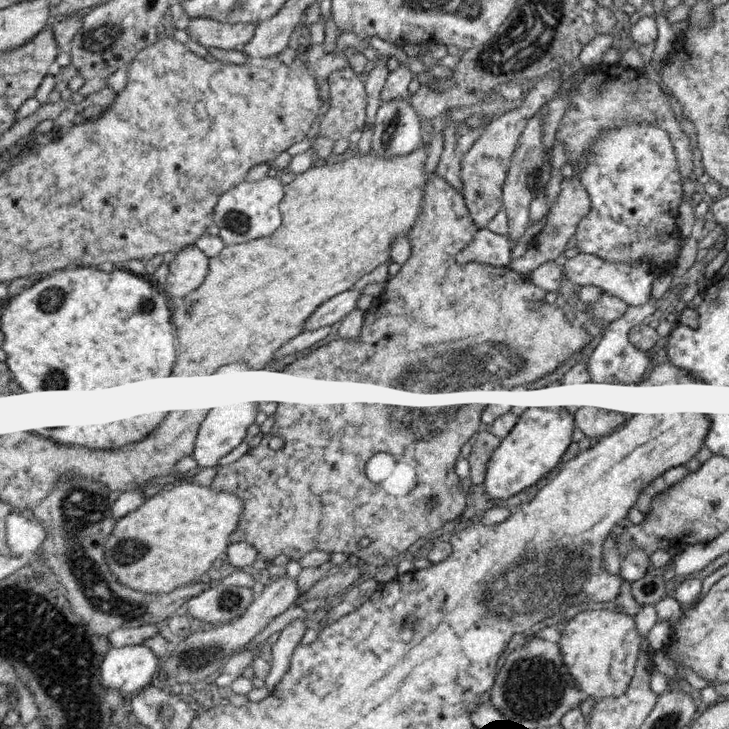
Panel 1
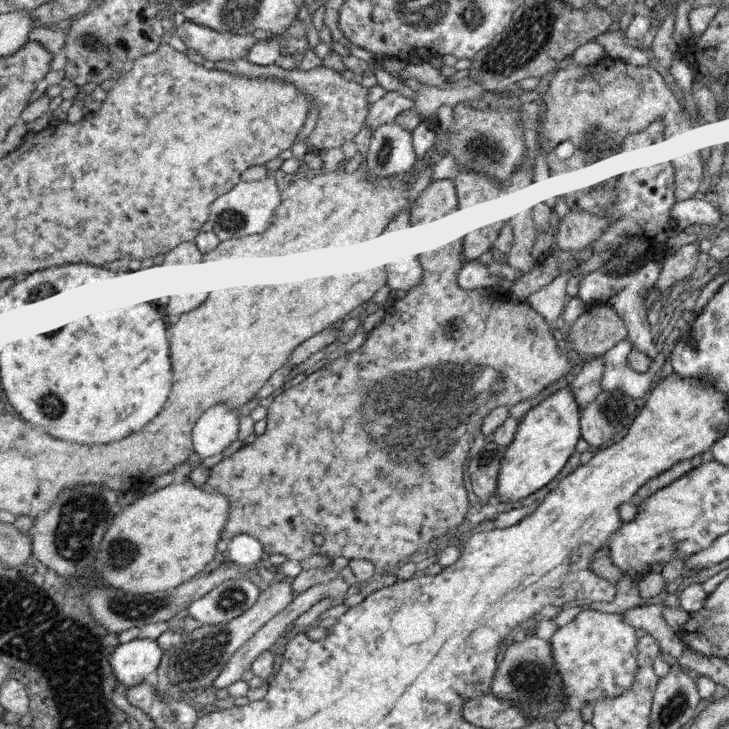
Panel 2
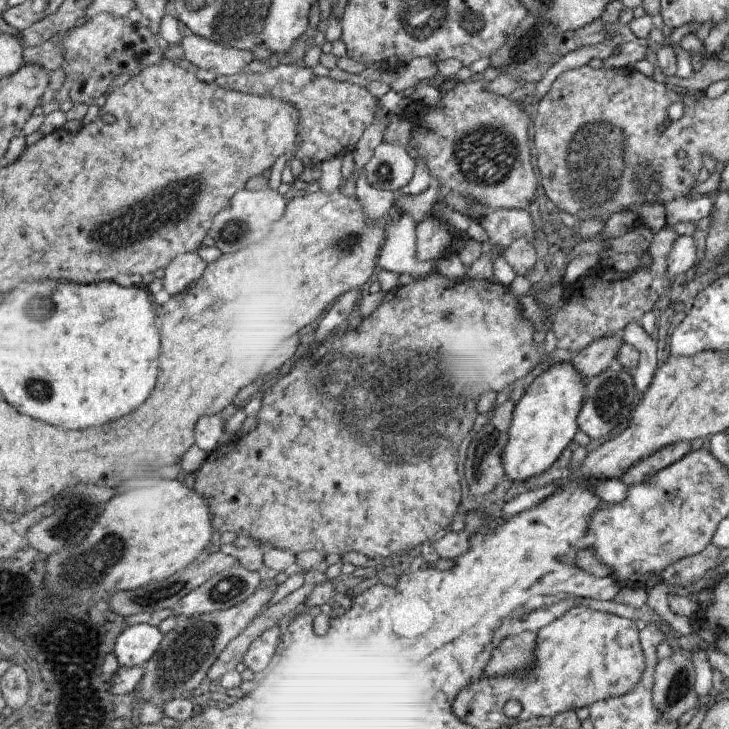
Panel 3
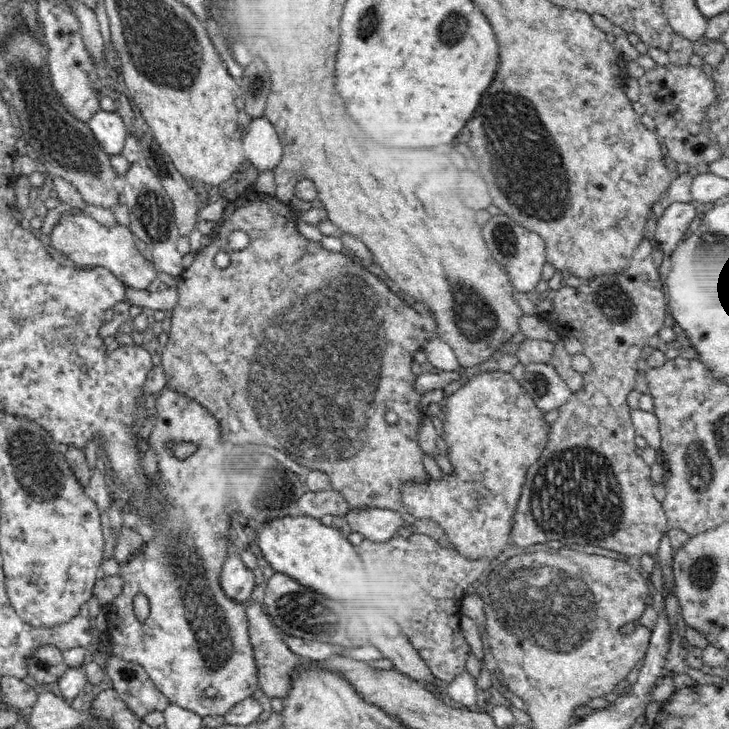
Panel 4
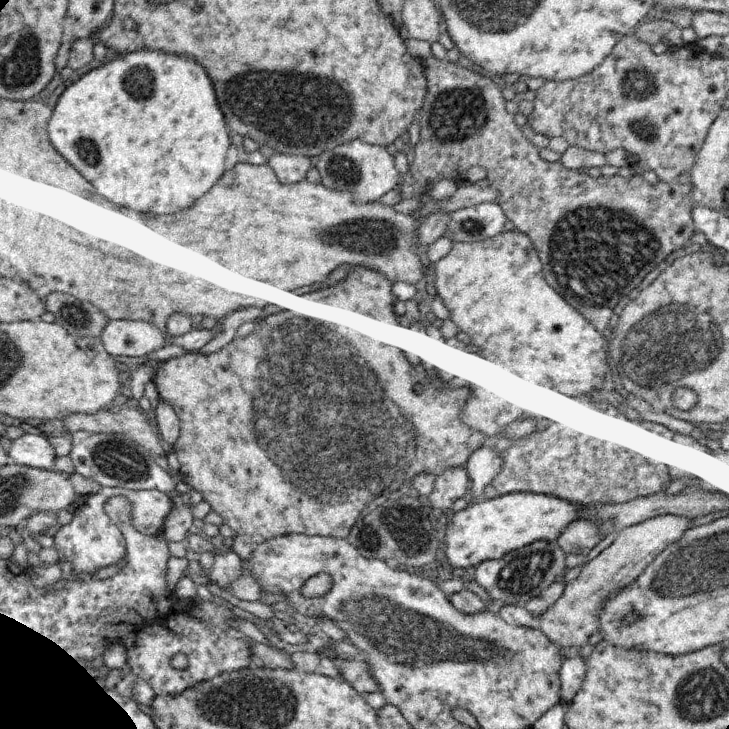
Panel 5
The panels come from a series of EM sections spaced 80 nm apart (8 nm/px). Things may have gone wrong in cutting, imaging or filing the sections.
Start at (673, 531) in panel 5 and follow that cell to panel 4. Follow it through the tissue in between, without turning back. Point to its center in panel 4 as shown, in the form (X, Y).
(400, 696)

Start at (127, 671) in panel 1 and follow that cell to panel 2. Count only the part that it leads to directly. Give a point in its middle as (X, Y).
(133, 662)

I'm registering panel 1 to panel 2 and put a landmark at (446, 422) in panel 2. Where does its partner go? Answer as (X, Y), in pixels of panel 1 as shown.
(442, 413)

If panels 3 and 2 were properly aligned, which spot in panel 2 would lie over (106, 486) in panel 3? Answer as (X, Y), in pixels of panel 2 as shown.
(109, 498)

